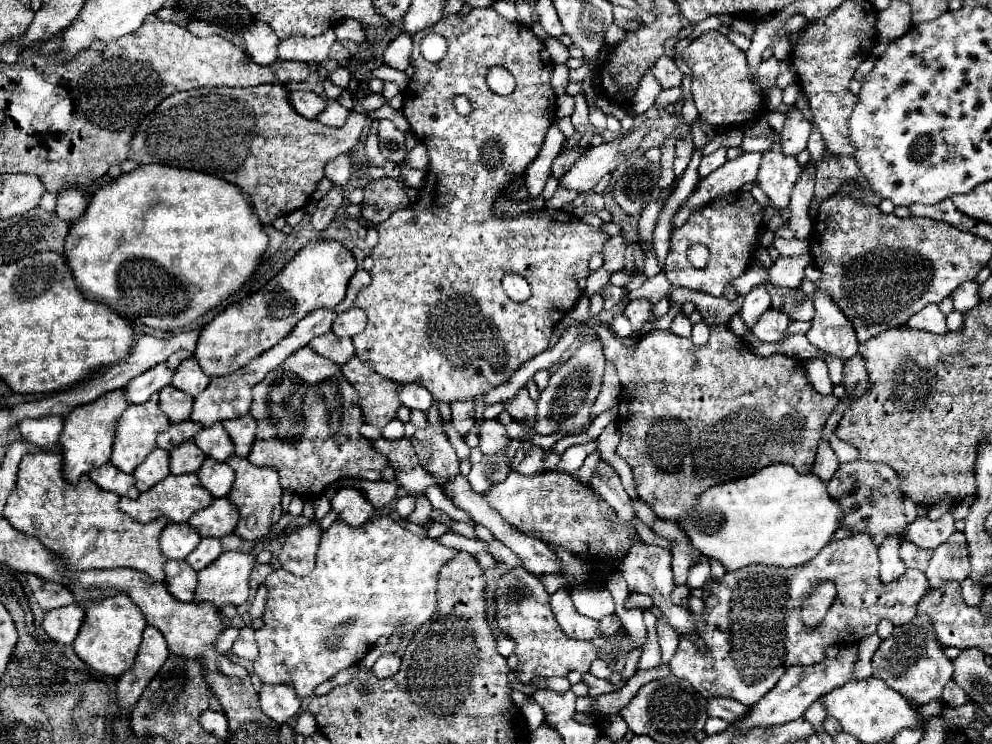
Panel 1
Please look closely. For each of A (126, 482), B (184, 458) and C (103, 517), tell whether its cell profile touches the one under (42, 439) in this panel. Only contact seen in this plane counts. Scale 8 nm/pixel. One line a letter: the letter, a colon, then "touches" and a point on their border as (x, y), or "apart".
A: apart
B: apart
C: touches (44, 449)

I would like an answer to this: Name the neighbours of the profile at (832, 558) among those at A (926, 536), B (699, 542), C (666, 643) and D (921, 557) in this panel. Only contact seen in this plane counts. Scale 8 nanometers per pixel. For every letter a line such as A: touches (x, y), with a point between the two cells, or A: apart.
A: apart
B: touches (780, 566)
C: touches (675, 651)
D: touches (916, 569)

